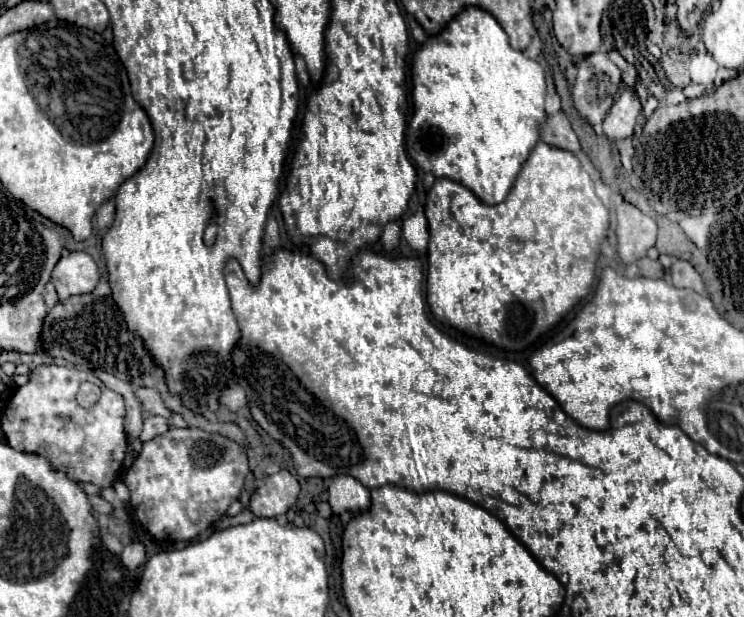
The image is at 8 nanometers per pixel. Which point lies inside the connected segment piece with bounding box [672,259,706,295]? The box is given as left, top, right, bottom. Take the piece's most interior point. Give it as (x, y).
(683, 274)

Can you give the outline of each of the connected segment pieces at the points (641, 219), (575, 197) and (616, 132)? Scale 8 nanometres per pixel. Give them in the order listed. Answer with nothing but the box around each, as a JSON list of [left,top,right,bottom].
[[616,203,656,265],[424,141,608,351],[604,89,642,141]]

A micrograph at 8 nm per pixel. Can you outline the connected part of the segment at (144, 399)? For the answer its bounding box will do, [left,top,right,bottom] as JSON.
[136,387,172,419]

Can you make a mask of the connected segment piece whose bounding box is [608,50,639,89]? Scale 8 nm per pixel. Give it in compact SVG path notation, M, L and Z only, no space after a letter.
M616 50L608 52L608 56L621 70L623 83L627 87L634 89L639 78L636 68L628 63Z

